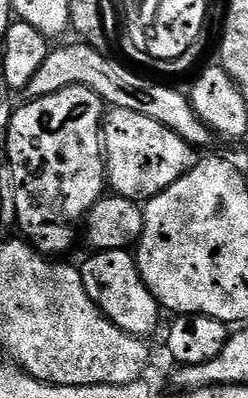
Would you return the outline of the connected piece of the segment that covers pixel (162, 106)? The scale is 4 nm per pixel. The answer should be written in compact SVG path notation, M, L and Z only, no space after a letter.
M73 40L70 46L54 45L50 49L47 60L35 72L31 84L23 91L26 99L32 100L51 96L51 92L59 92L68 86L82 86L95 96L99 96L106 107L127 112L139 112L139 116L147 116L150 120L159 120L163 128L171 128L175 136L187 140L187 144L198 151L205 152L209 145L215 141L215 135L209 127L199 120L195 108L189 102L189 95L183 89L176 90L173 86L164 86L161 82L152 82L133 70L128 70L121 62L108 58L108 53L96 50L86 42Z

